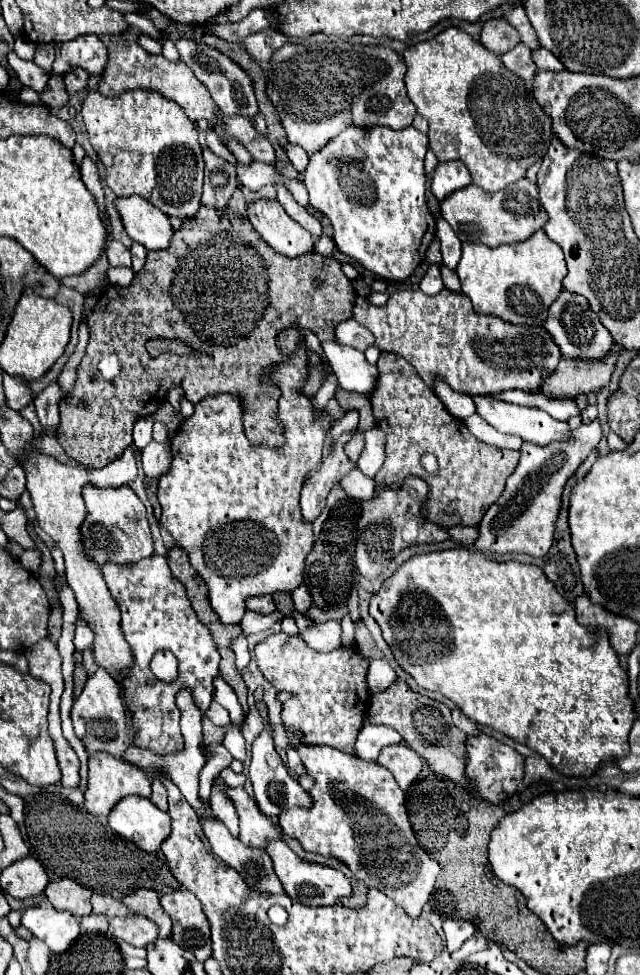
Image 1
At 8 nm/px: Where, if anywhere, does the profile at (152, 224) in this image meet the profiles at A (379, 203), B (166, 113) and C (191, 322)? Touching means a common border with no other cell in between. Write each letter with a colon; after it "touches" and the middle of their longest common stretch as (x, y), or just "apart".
A: apart
B: touches (147, 202)
C: touches (167, 247)

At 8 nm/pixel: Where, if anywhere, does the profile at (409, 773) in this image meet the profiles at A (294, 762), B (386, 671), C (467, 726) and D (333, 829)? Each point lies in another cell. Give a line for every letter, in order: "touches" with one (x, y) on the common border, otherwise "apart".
A: apart
B: apart
C: apart
D: touches (391, 774)

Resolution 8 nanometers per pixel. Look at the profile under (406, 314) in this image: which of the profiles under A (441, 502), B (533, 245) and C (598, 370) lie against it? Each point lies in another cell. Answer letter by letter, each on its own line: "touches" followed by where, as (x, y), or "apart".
A: touches (411, 366)
B: touches (495, 315)
C: touches (550, 374)

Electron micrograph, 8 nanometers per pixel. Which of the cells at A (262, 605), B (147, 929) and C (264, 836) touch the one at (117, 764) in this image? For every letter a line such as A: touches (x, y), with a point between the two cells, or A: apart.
A: apart
B: apart
C: apart

